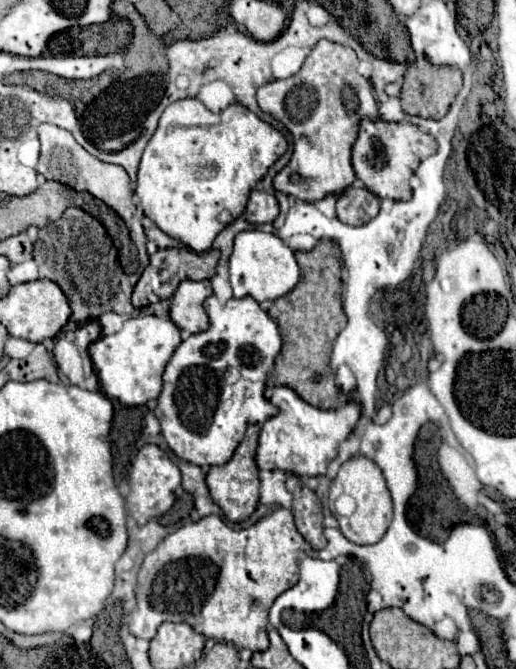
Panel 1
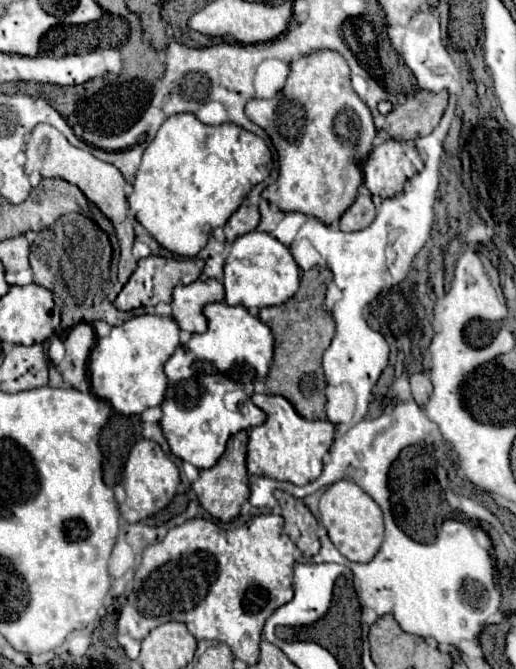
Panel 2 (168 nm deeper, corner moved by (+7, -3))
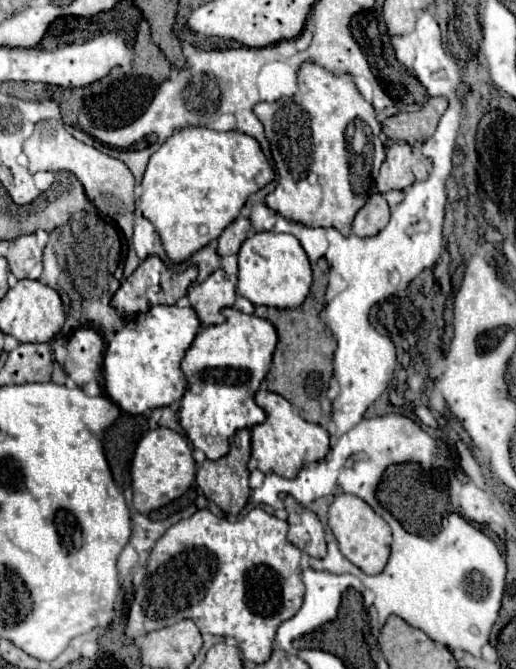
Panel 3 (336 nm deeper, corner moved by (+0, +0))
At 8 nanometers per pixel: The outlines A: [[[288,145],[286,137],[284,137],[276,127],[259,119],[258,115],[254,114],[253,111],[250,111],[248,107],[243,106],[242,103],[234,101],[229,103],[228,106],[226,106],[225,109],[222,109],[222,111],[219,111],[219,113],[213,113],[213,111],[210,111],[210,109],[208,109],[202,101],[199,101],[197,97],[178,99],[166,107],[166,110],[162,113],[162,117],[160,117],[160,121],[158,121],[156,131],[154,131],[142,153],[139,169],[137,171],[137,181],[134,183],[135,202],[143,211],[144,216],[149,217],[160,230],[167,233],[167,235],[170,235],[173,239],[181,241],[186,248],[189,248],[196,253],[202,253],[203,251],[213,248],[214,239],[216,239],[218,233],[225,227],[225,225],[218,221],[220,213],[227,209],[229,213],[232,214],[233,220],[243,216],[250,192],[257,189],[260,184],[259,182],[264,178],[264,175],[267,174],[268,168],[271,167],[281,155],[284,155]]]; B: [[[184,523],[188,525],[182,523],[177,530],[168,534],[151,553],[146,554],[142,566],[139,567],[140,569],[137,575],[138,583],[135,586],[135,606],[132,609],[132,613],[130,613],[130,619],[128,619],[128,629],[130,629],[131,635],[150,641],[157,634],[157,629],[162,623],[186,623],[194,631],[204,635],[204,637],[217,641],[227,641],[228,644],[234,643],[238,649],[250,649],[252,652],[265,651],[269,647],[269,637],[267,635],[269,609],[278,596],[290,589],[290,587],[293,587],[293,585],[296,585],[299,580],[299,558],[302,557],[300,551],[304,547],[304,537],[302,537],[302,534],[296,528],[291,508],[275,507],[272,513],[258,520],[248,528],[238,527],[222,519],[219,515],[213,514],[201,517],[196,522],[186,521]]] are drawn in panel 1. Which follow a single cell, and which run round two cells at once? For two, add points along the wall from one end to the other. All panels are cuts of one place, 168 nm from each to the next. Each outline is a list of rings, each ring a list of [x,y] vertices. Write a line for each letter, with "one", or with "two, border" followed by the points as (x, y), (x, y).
A: one
B: one

